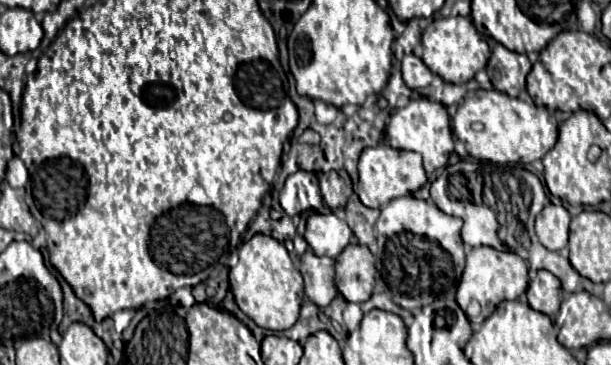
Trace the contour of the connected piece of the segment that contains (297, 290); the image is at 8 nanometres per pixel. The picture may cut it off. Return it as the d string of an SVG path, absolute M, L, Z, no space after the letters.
M254 235L240 249L238 263L230 269L230 291L238 307L262 329L286 331L300 313L304 301L304 280L294 267L286 247L266 235Z

